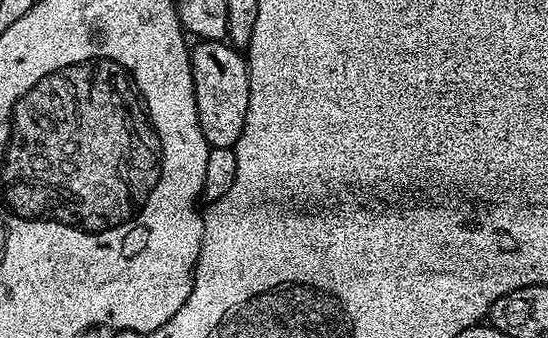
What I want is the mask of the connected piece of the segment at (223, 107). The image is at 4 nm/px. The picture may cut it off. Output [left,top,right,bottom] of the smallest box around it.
[189,39,249,149]

